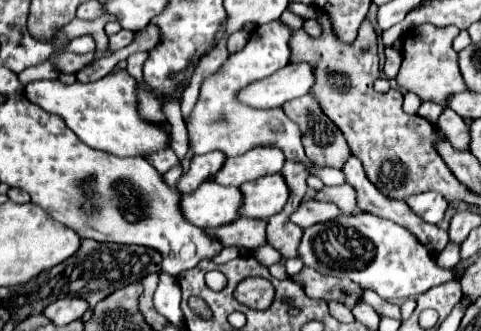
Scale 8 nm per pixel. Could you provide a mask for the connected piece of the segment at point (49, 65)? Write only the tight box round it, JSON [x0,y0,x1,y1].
[18,58,58,86]

